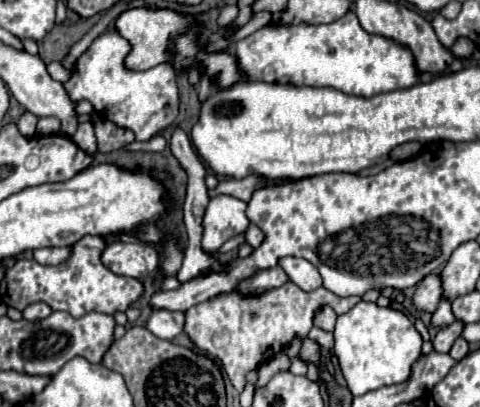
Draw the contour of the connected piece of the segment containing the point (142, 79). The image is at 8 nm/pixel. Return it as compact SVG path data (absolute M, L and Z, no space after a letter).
M109 26L77 60L71 78L63 84L71 100L89 100L101 118L111 120L119 128L127 128L139 142L153 138L167 128L179 112L179 94L175 70L171 64L159 64L145 72L129 72L123 64L129 52L129 42Z

